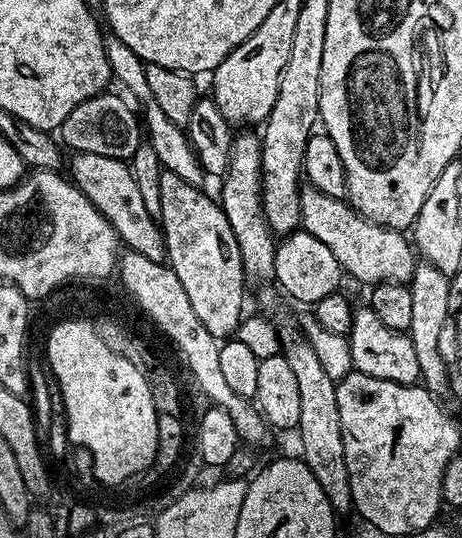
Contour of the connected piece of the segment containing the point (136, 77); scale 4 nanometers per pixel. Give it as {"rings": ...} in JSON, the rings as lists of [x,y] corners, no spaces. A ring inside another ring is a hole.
{"rings":[[[107,36],[105,42],[106,58],[110,64],[113,80],[115,82],[122,81],[123,87],[127,89],[125,92],[135,102],[138,100],[142,104],[143,114],[141,113],[141,116],[144,118],[144,137],[156,151],[161,168],[165,172],[180,175],[180,179],[184,179],[190,185],[201,186],[203,184],[202,180],[204,180],[202,164],[198,162],[194,148],[190,146],[190,139],[186,131],[181,126],[172,123],[172,119],[168,119],[168,115],[164,115],[164,111],[160,111],[160,105],[156,103],[156,99],[152,99],[152,91],[148,91],[146,65],[136,55],[136,51],[132,51],[132,47],[126,46],[125,43],[120,43],[118,37]],[[144,116],[146,116],[146,121]]]}

